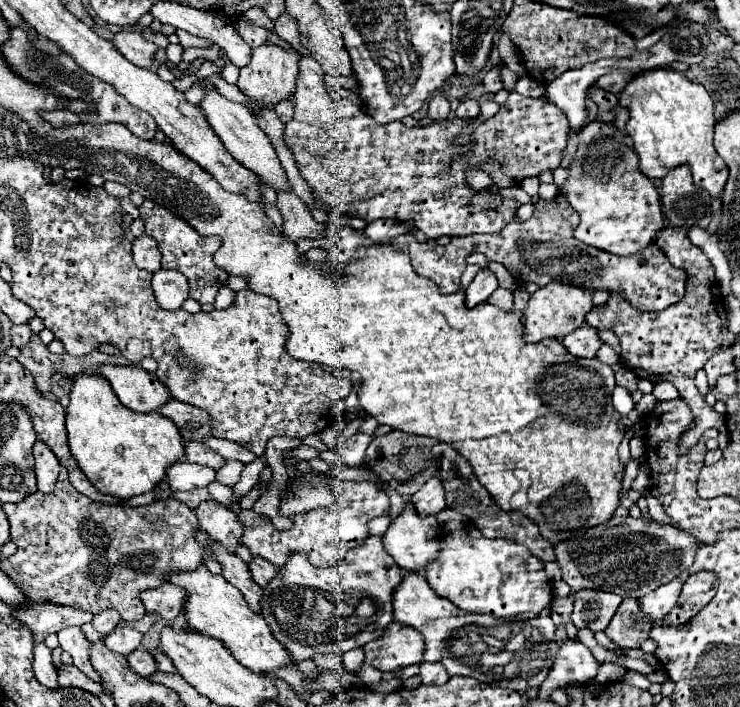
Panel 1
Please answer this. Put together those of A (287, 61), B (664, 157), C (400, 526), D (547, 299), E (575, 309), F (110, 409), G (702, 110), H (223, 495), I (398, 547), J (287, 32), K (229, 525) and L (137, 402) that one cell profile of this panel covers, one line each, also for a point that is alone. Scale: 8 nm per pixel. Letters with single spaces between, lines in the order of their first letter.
A
B G
C I
D E
F
H
J
K
L

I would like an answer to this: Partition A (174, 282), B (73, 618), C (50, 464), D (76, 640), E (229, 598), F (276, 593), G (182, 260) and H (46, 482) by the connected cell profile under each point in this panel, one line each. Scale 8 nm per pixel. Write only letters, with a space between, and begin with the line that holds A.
A
B
C H
D
E
F
G

